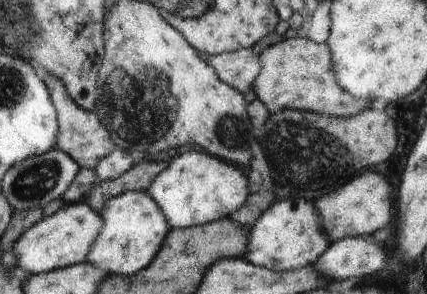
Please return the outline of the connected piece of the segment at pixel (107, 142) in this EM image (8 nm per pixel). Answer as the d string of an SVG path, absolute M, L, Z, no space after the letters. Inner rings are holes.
M39 65L35 67L35 73L47 85L47 91L51 95L51 101L56 109L59 133L57 133L57 145L61 151L65 151L69 157L75 159L75 163L80 167L87 169L95 169L102 161L103 157L107 157L115 151L117 147L110 131L106 125L100 120L97 113L88 112L82 106L79 106L70 96L70 92L63 85L60 78L55 77L52 73L47 73L45 69L41 69Z

